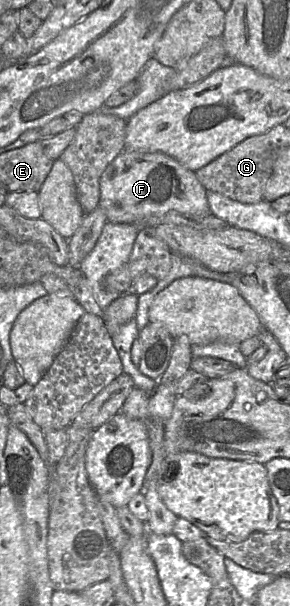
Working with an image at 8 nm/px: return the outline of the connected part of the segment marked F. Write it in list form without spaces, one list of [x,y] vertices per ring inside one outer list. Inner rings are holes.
[[[124,149],[102,173],[99,187],[98,207],[103,209],[107,221],[111,223],[137,225],[144,219],[171,210],[192,215],[212,214],[207,190],[200,184],[195,172],[160,152],[142,153]]]

